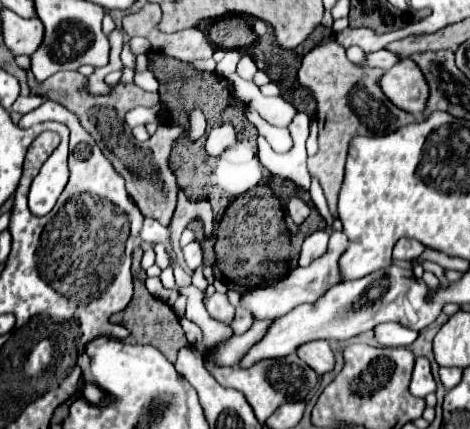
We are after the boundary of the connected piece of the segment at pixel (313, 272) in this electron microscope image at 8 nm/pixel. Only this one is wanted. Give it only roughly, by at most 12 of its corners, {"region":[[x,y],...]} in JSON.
{"region":[[333,231],[329,249],[277,283],[241,295],[257,319],[277,319],[315,303],[341,283],[349,239]]}

